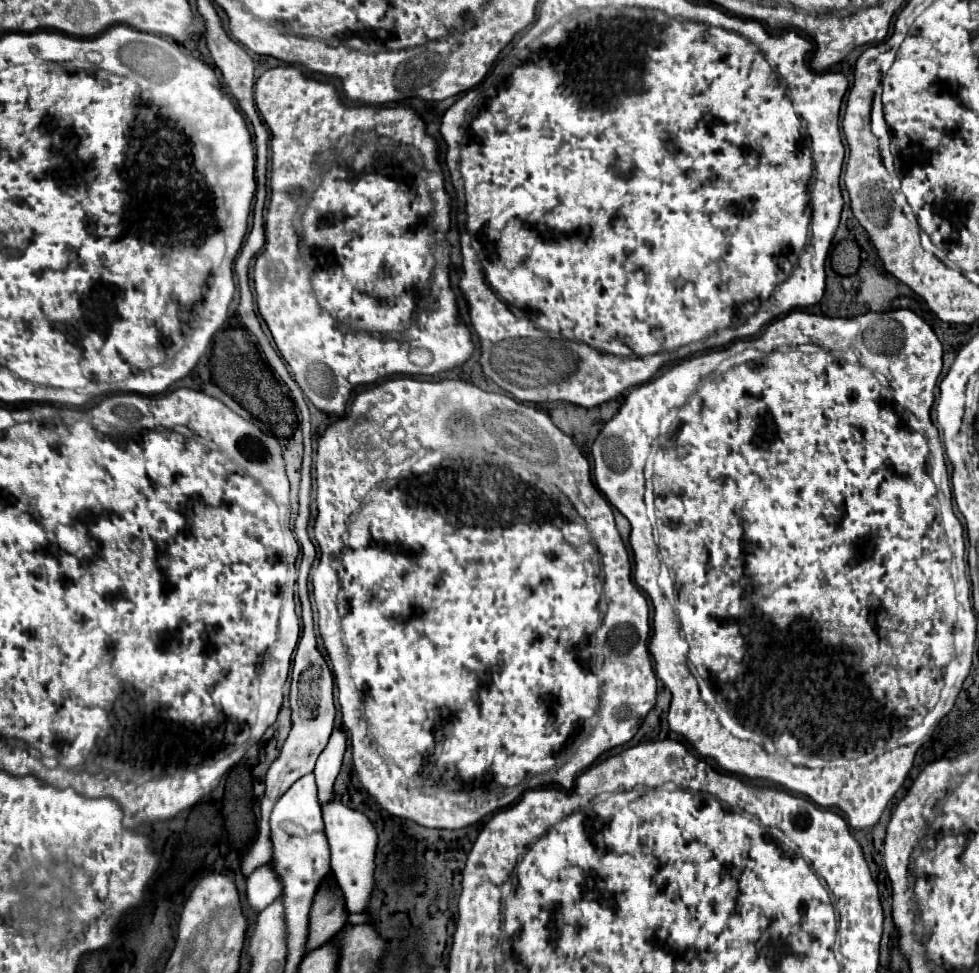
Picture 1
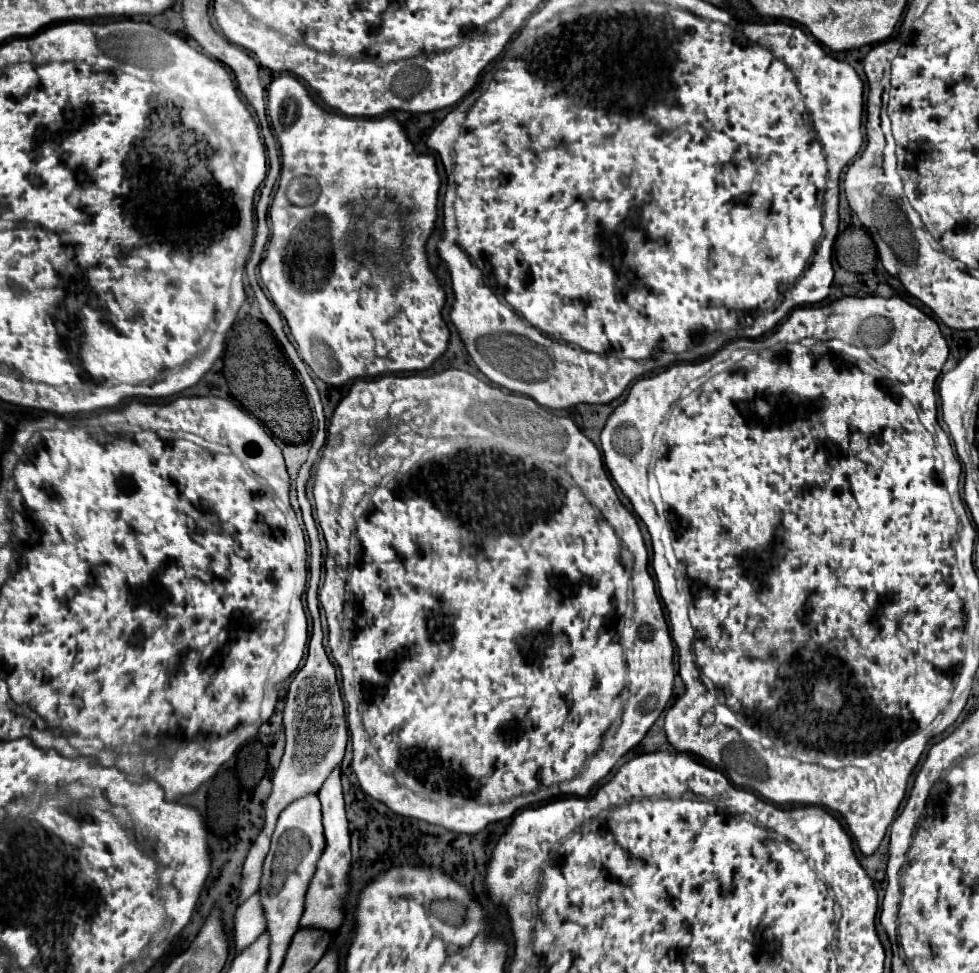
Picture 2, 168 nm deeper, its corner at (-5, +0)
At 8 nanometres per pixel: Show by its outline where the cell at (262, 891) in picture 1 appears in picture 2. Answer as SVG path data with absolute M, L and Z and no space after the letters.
M252 894L244 904L238 906L234 914L234 942L236 950L252 944L260 932L266 928L266 916L260 906L260 894Z

